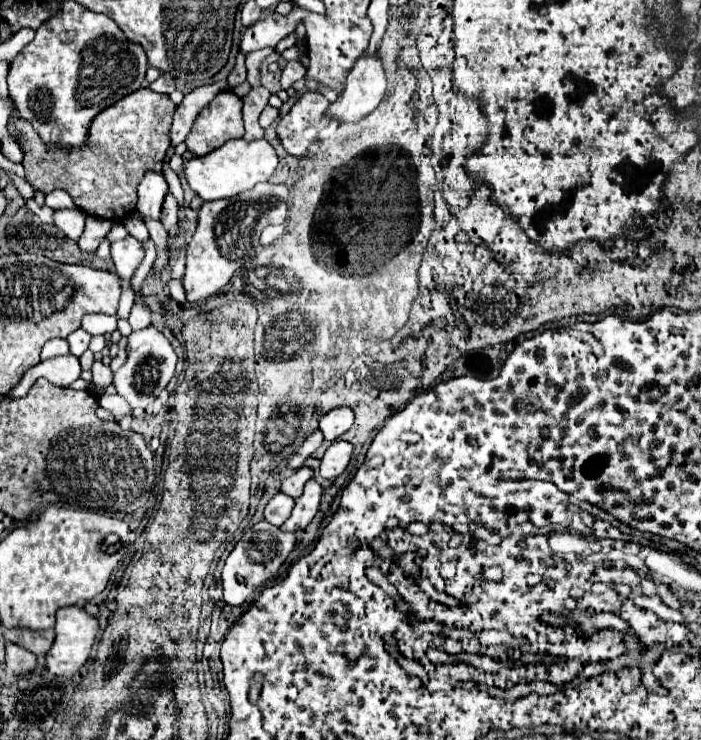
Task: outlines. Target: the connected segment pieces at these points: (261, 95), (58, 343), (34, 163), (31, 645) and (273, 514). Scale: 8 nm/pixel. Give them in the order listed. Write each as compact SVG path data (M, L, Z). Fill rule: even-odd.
M253 88L243 98L243 116L245 116L245 140L259 140L264 137L264 130L259 126L259 116L267 106L271 92L267 88Z
M53 338L53 340L49 340L49 342L43 346L41 360L53 358L53 356L63 356L63 354L69 354L69 344L67 344L67 340L65 340L65 338Z
M141 88L135 94L121 98L119 102L115 102L113 106L105 108L101 114L95 116L91 130L89 130L89 146L67 148L67 150L65 148L45 148L45 144L41 142L37 132L29 126L29 122L25 122L23 118L15 118L17 130L21 130L21 134L25 136L23 146L21 146L23 154L25 154L25 158L23 158L25 178L33 188L43 190L45 194L49 194L55 188L65 190L73 198L77 208L81 208L89 216L99 216L105 220L121 220L123 216L127 216L135 210L137 186L139 186L141 178L149 170L161 172L163 158L169 148L167 132L171 126L173 110L177 110L177 104L171 102L171 98L167 94L157 94L157 92L151 92L149 88Z
M5 630L5 638L29 652L33 652L37 658L45 658L45 652L49 652L49 648L53 646L53 638L55 638L55 630Z
M283 492L275 494L269 500L269 504L265 506L265 520L275 524L275 526L281 526L289 518L289 514L293 510L293 504L295 504L295 500L291 496L287 496Z

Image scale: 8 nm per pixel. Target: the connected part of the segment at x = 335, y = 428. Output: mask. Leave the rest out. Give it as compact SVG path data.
M339 406L339 408L329 410L319 422L319 430L323 432L325 440L329 440L329 442L337 440L351 426L353 426L353 410L349 406Z

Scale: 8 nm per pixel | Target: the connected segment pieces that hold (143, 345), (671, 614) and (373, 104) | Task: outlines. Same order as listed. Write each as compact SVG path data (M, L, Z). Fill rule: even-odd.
M149 326L149 328L143 328L143 330L131 332L127 362L115 372L113 384L115 384L117 392L129 402L129 406L133 410L145 408L169 384L169 380L175 374L175 366L177 366L177 354L171 346L171 342L155 326Z
M656 596L656 606L653 609L654 613L657 614L658 617L665 621L672 621L672 622L682 622L683 616L680 611L673 610L665 605L660 597Z
M361 54L347 76L345 90L331 104L329 116L339 118L341 122L361 120L363 116L373 112L383 100L385 86L387 78L379 54Z

